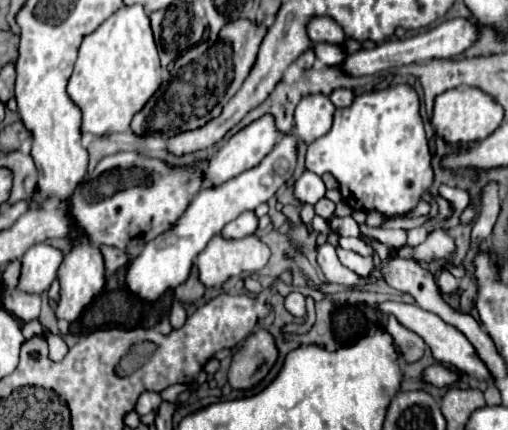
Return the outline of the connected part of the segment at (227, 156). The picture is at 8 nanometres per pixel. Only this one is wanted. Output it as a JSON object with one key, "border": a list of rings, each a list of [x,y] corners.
{"border":[[[265,115],[257,121],[253,121],[251,125],[247,125],[239,133],[235,133],[215,155],[211,155],[211,159],[207,161],[207,167],[203,169],[203,181],[209,181],[209,185],[217,187],[217,185],[241,175],[243,171],[253,169],[275,147],[277,137],[279,137],[279,131],[275,129],[275,123],[273,123],[271,115]]]}

